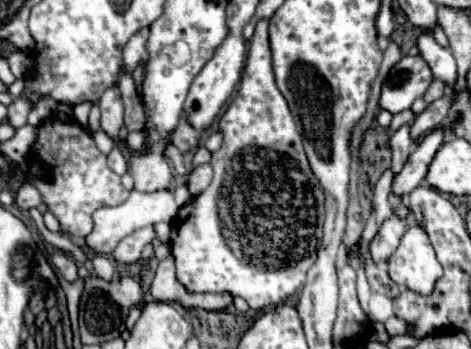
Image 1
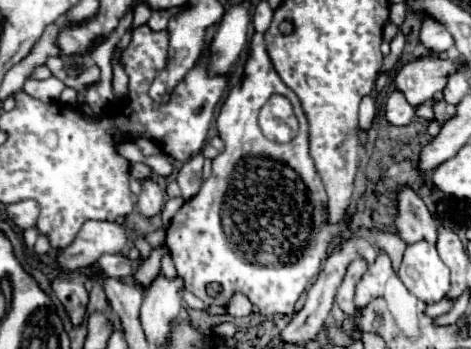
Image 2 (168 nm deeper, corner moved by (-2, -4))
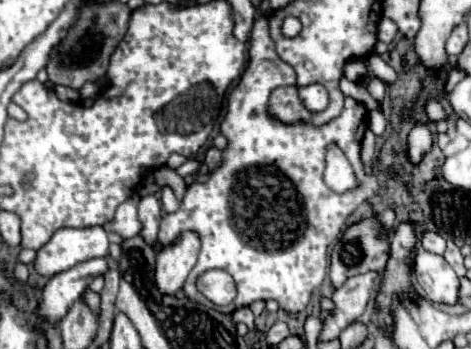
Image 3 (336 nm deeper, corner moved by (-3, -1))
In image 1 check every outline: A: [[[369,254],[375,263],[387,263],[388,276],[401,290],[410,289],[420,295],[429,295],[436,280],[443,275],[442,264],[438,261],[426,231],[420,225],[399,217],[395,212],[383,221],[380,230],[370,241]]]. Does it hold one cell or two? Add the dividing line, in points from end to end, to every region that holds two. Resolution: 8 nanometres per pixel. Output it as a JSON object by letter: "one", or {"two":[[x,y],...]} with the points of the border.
{"A":{"two":[[410,222],[403,232],[397,247],[389,255],[386,262]]}}

